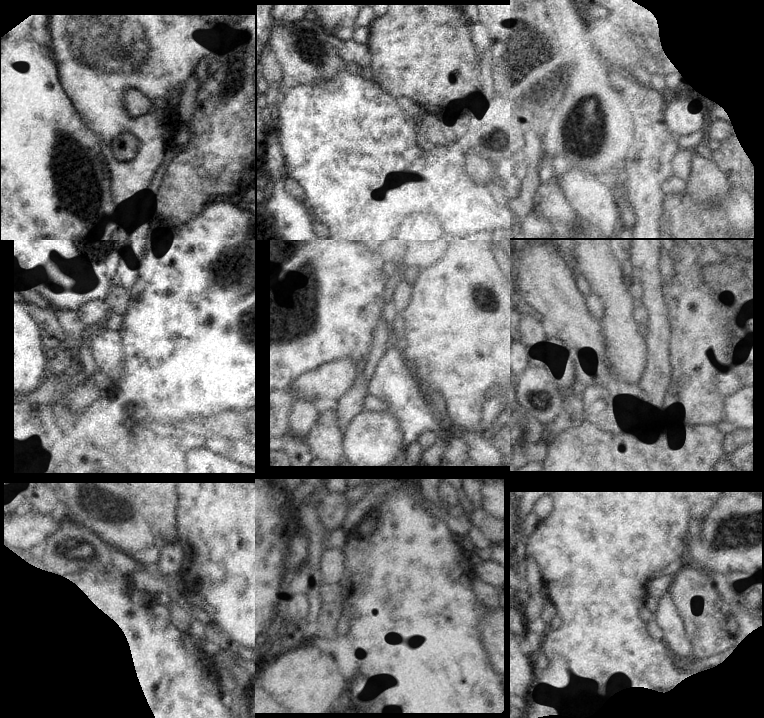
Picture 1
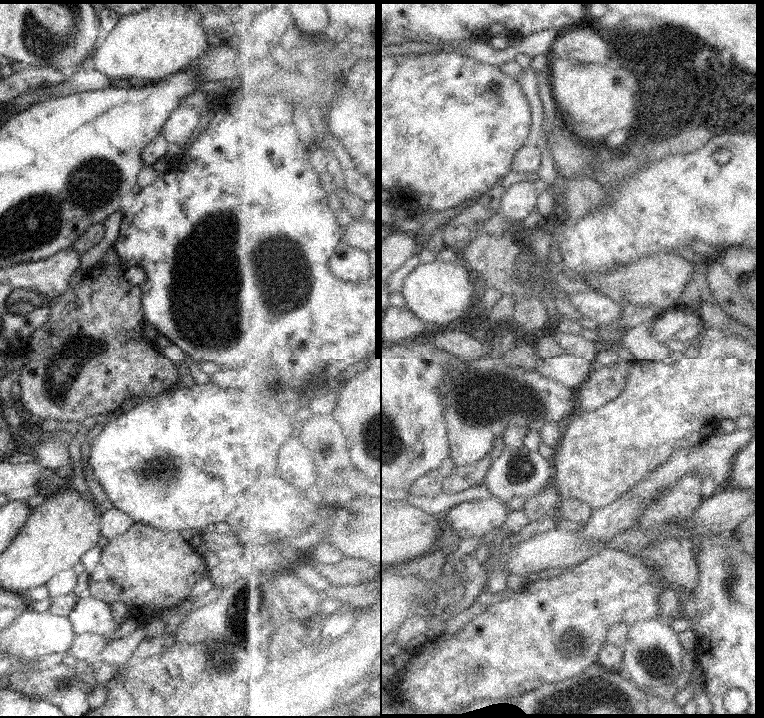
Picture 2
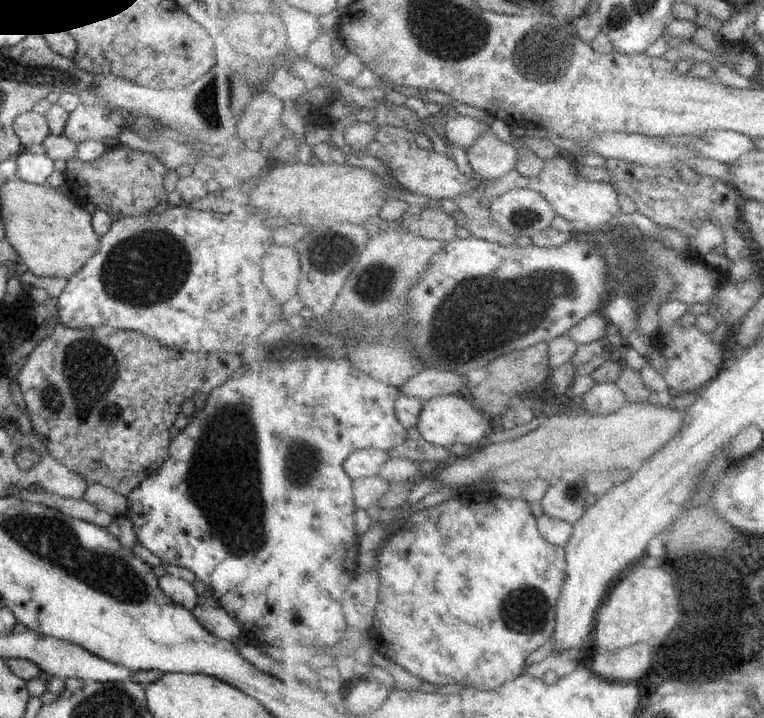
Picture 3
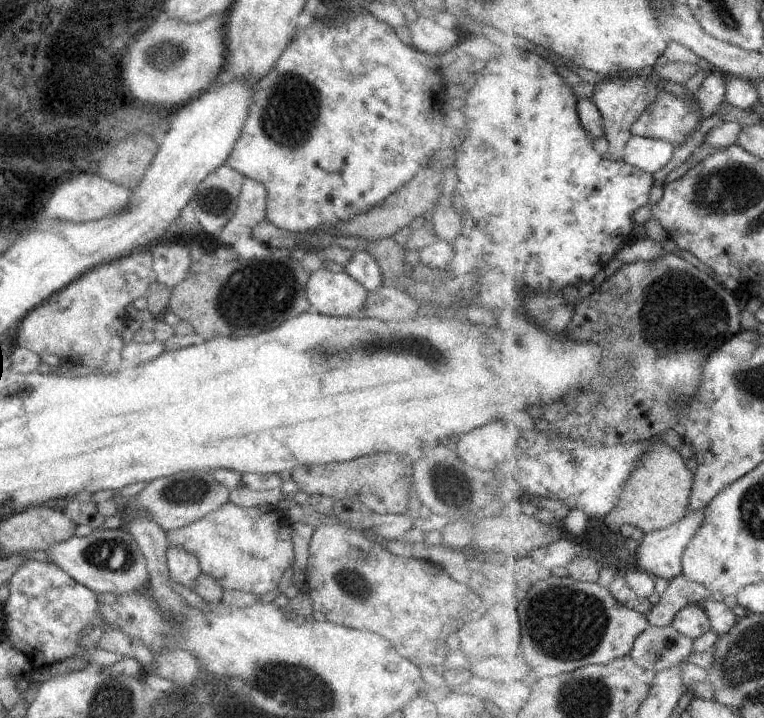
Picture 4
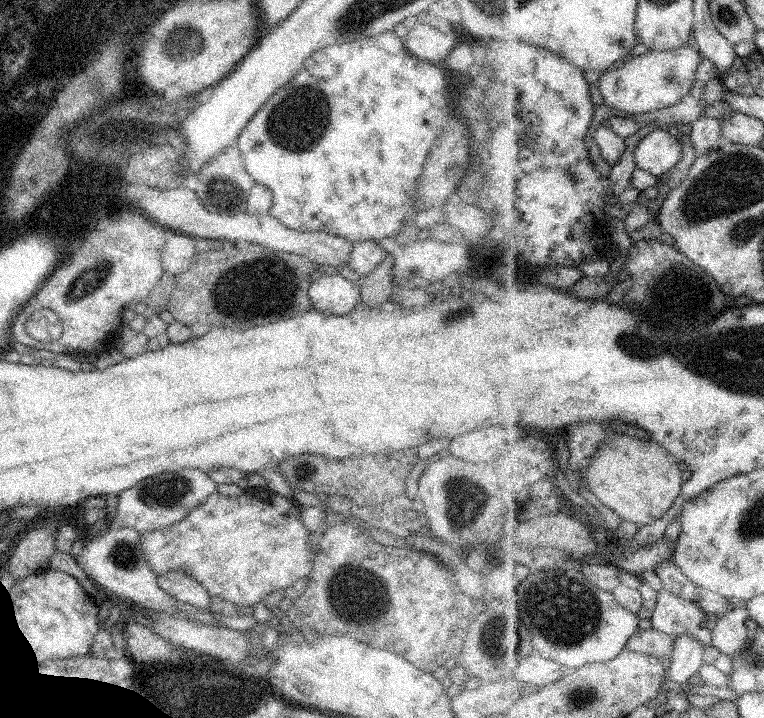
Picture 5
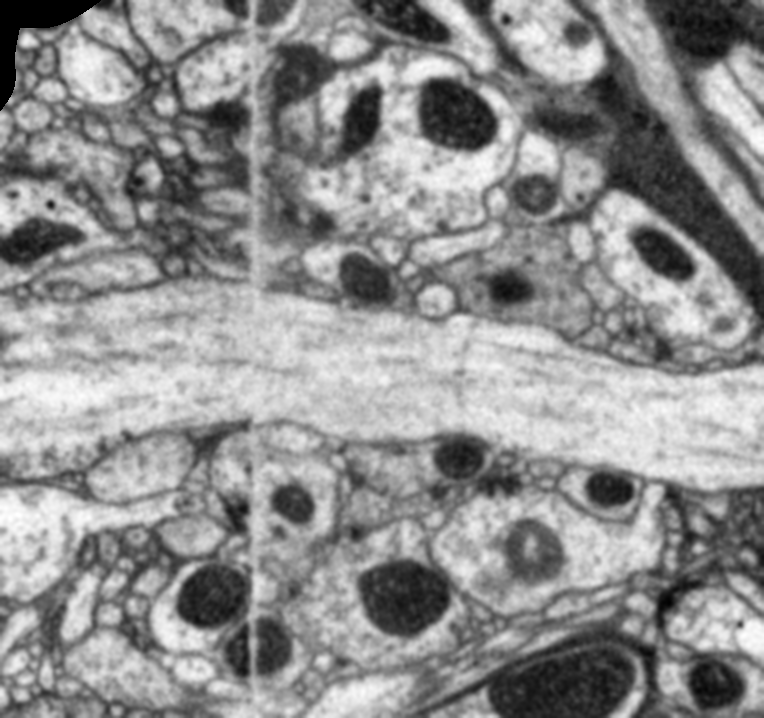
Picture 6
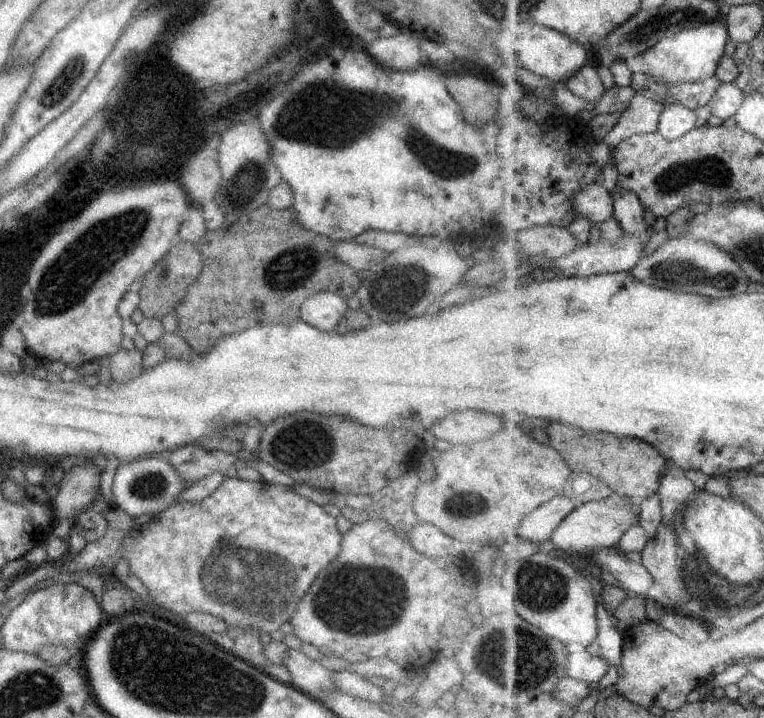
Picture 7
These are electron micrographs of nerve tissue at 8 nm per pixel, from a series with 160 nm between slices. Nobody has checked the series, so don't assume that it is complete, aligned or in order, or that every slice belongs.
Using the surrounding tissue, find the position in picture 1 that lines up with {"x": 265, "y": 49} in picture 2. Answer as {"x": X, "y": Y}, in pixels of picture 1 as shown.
{"x": 80, "y": 455}

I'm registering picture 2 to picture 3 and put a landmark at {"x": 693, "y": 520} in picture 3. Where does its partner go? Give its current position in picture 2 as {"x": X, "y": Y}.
{"x": 664, "y": 167}

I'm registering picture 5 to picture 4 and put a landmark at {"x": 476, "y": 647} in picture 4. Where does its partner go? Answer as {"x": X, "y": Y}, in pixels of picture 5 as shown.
{"x": 476, "y": 647}

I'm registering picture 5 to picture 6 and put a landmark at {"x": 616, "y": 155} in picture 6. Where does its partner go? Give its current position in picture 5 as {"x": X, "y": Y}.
{"x": 147, "y": 155}

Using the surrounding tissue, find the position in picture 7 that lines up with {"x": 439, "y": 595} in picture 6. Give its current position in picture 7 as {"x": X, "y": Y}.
{"x": 324, "y": 595}

